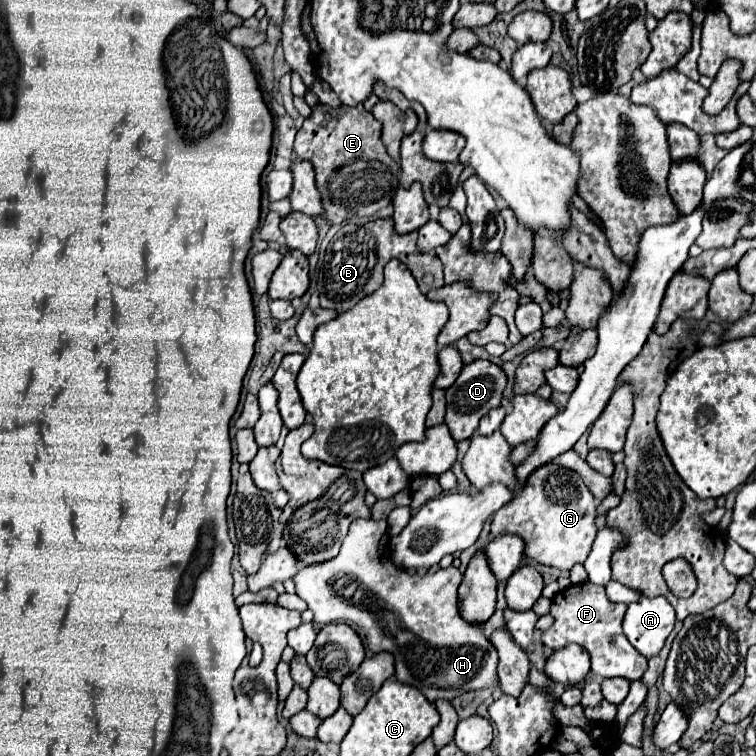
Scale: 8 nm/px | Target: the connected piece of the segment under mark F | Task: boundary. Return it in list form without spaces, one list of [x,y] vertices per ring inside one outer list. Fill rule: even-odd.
[[[590,581],[570,585],[568,589],[562,589],[554,595],[550,609],[554,625],[544,631],[542,641],[552,649],[560,649],[570,643],[582,645],[590,653],[592,673],[600,677],[626,677],[630,681],[642,679],[648,661],[630,645],[622,633],[622,619],[626,609],[628,607],[624,603],[610,603],[602,585],[594,585]]]

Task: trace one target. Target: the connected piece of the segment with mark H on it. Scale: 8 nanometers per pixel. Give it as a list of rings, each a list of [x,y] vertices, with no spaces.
[[[356,519],[352,521],[350,531],[342,541],[340,553],[332,561],[308,565],[296,573],[296,593],[308,603],[308,609],[314,613],[314,621],[320,625],[346,621],[362,629],[368,641],[368,649],[372,653],[392,653],[396,661],[396,679],[420,689],[430,703],[436,703],[438,699],[452,701],[460,693],[472,689],[498,687],[496,647],[486,639],[482,625],[464,621],[458,609],[458,585],[462,581],[462,573],[456,567],[448,567],[438,569],[434,575],[418,577],[404,569],[398,569],[390,561],[388,541],[390,535],[386,519]]]

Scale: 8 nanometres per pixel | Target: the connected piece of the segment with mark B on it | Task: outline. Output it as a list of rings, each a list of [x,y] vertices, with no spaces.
[[[388,217],[388,219],[374,219],[374,221],[368,221],[368,223],[362,223],[362,225],[356,225],[356,223],[346,223],[342,225],[336,235],[330,239],[328,247],[326,247],[326,253],[324,253],[324,259],[322,259],[322,265],[320,265],[320,281],[318,281],[318,293],[320,293],[320,307],[328,307],[328,309],[336,309],[336,311],[348,311],[352,309],[362,297],[374,293],[380,285],[382,285],[382,271],[384,271],[384,265],[392,259],[392,257],[398,257],[410,271],[412,275],[418,279],[418,285],[424,293],[428,293],[432,287],[442,287],[444,285],[444,271],[442,271],[442,261],[436,259],[434,253],[422,253],[418,251],[416,247],[416,239],[418,239],[418,233],[410,233],[410,235],[398,235],[394,231],[394,221]]]

